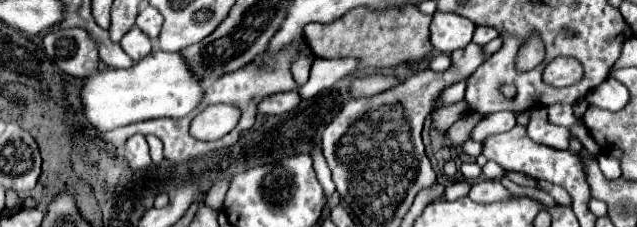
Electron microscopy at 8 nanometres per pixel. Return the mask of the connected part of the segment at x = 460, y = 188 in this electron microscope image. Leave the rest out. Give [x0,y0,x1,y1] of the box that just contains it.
[445,180,471,200]

